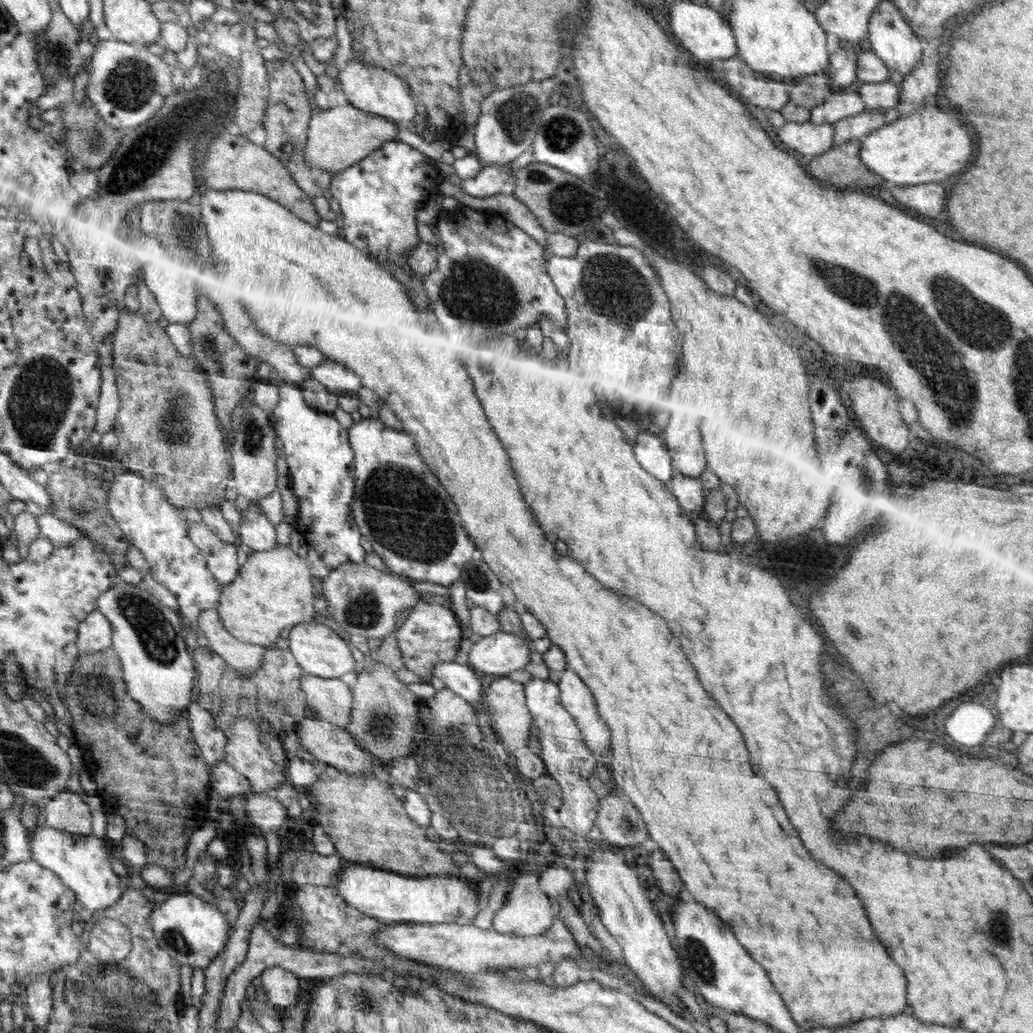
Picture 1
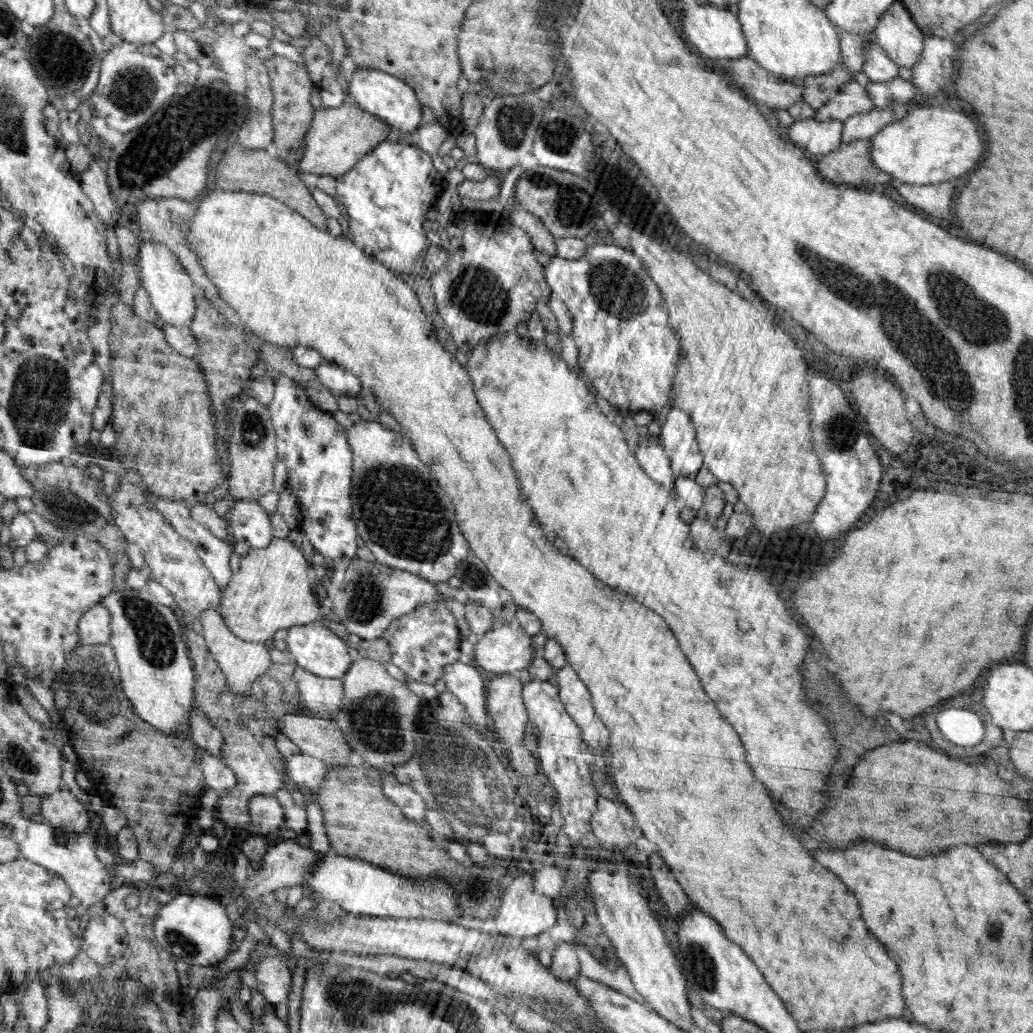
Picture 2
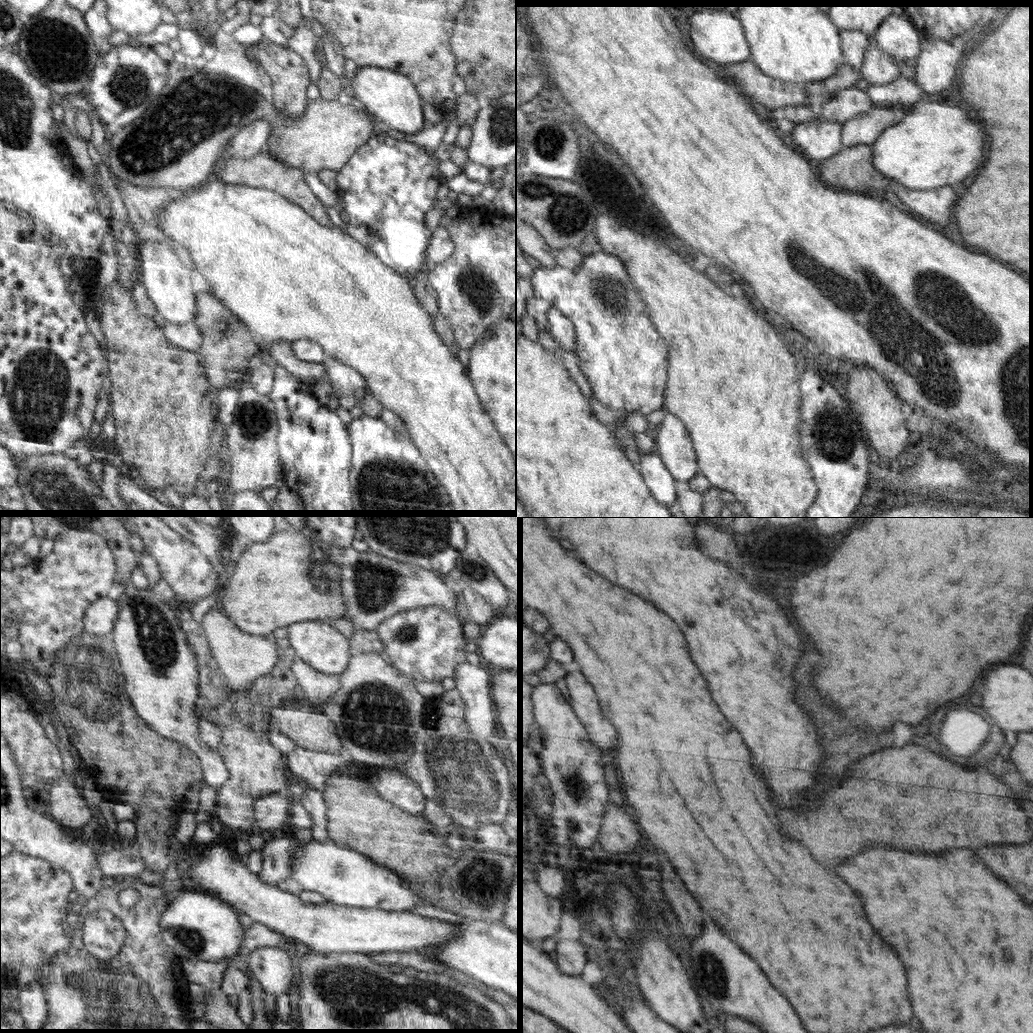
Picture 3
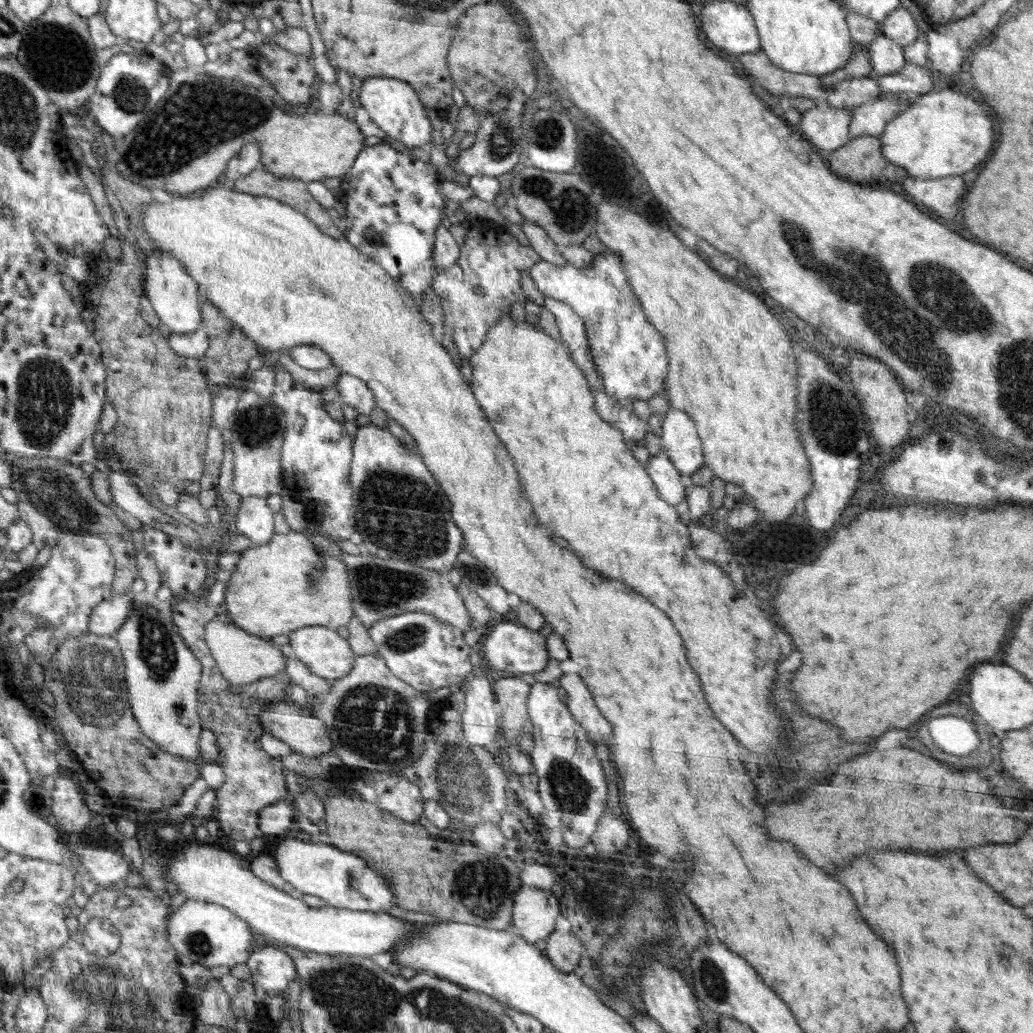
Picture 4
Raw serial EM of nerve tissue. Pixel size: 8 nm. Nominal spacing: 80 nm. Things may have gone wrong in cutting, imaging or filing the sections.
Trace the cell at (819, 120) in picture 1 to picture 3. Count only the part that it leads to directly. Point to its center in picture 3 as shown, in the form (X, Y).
(850, 103)

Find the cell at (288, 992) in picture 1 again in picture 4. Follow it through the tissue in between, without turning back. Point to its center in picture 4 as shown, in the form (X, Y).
(273, 968)

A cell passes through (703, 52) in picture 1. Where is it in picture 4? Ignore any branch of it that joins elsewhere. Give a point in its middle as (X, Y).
(729, 25)

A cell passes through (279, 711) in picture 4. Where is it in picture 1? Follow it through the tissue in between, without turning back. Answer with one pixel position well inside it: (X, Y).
(336, 745)

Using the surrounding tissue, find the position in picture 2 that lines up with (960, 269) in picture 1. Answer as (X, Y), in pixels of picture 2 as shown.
(964, 270)

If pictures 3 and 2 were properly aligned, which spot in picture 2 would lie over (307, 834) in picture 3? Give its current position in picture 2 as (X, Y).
(307, 839)

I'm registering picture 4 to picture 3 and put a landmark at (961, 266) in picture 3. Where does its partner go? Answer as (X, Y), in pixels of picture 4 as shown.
(965, 259)

